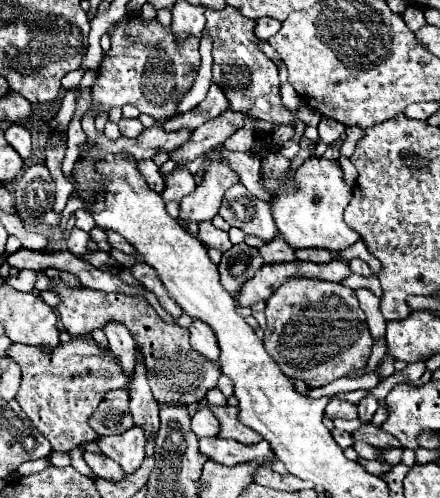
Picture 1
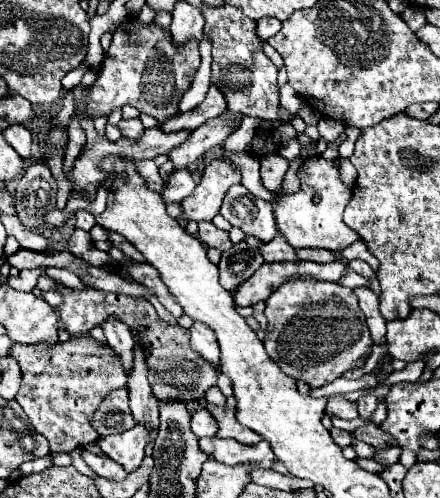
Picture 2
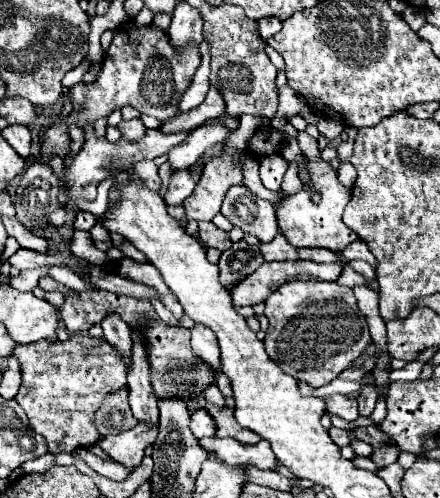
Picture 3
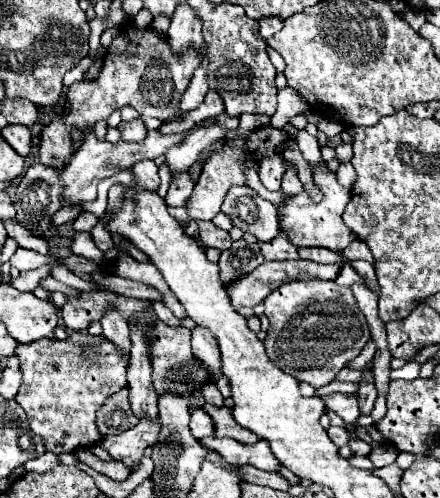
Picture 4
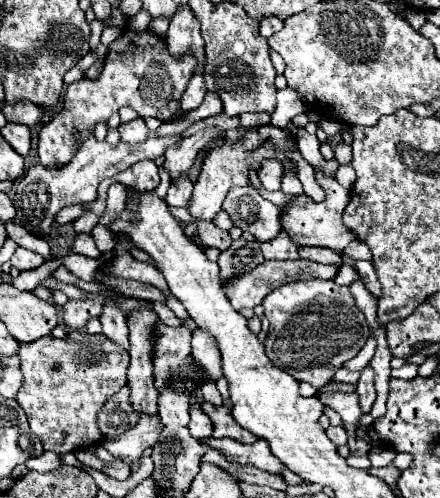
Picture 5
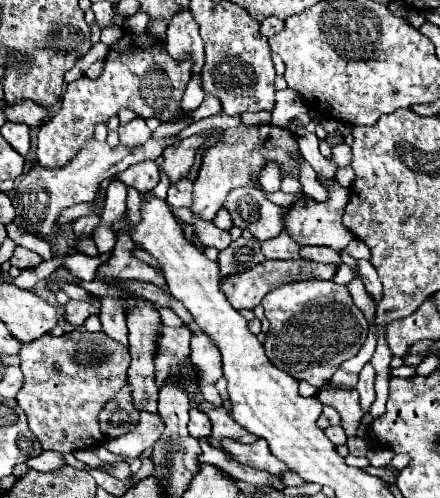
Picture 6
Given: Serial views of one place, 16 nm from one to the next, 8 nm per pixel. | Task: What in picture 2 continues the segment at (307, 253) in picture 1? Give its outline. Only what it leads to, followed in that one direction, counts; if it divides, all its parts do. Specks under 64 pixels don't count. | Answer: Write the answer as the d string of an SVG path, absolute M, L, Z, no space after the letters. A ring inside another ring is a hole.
M300 248L298 250L300 260L312 260L312 262L336 262L338 256L324 248Z

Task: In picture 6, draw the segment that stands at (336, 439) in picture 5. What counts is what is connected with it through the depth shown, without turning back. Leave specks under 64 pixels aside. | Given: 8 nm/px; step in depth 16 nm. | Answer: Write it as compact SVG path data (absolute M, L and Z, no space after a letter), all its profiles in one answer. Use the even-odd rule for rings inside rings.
M328 426L328 428L324 430L324 434L328 436L328 440L330 440L332 444L344 444L344 442L346 442L346 434L344 434L342 426Z

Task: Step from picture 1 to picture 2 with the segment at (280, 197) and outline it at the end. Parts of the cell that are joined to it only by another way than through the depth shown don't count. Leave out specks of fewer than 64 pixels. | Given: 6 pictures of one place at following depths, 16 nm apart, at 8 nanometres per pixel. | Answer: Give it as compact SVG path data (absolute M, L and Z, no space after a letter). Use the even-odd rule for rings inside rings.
M306 160L304 164L306 176L302 178L298 172L298 178L302 182L302 190L298 194L280 194L276 206L276 224L280 234L286 236L288 244L294 248L326 248L332 252L342 252L348 244L356 242L358 236L352 232L344 220L342 212L346 204L352 198L352 190L340 182L340 172L338 168L332 166L328 160ZM318 194L320 202L316 204L312 196Z

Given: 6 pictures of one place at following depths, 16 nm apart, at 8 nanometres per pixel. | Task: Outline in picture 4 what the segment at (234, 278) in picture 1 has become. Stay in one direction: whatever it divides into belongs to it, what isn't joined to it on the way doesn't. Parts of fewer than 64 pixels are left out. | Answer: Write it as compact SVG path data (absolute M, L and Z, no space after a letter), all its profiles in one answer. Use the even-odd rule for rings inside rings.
M240 238L232 242L232 246L220 254L220 260L218 260L220 280L226 286L232 280L236 280L236 276L244 276L252 272L262 262L264 262L264 256L260 252L260 244L258 242L250 244L244 238Z

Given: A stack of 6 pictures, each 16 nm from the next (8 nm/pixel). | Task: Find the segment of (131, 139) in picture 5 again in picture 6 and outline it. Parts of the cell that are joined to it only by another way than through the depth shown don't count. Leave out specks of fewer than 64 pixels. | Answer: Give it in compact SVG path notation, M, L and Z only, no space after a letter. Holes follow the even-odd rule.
M132 120L128 122L126 126L118 126L118 134L120 134L120 144L128 146L128 148L134 148L134 146L142 146L144 142L150 140L152 132L150 128L146 126L144 120Z

